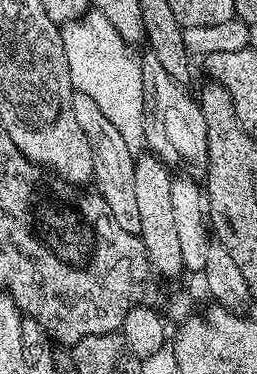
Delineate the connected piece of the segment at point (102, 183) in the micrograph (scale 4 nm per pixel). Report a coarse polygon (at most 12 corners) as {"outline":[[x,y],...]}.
{"outline":[[95,100],[72,114],[94,159],[93,183],[112,218],[138,235],[135,153]]}

